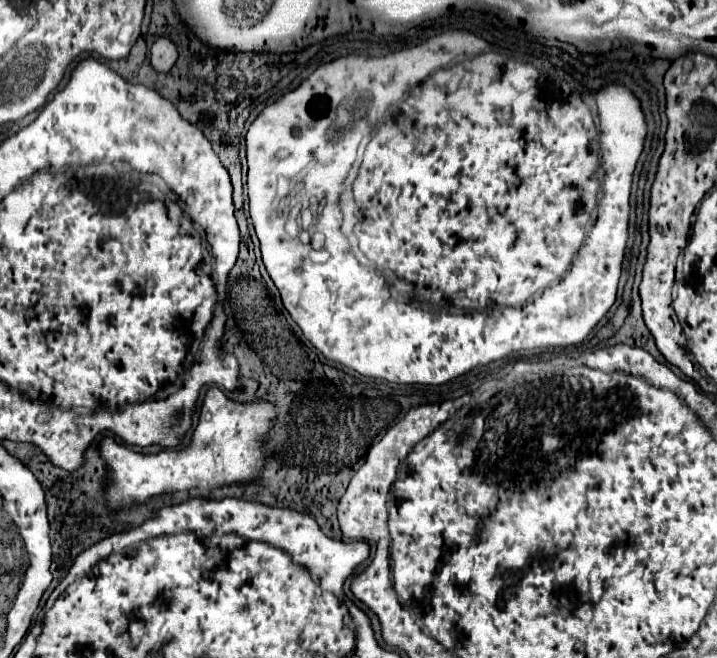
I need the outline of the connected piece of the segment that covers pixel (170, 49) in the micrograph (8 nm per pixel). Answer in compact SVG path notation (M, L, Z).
M159 38L151 46L151 66L155 72L169 72L177 60L177 48L169 38Z

